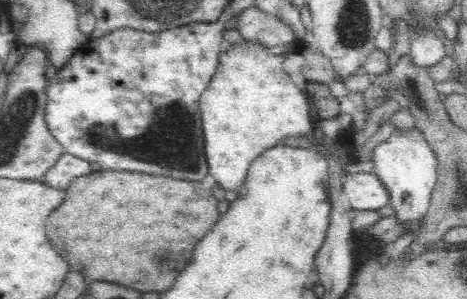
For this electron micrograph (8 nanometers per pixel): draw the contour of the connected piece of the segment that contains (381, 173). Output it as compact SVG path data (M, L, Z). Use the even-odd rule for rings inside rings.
M417 128L410 131L396 129L387 140L374 147L373 153L372 172L388 190L389 204L394 208L397 221L418 221L424 217L437 181L437 159L423 133Z

